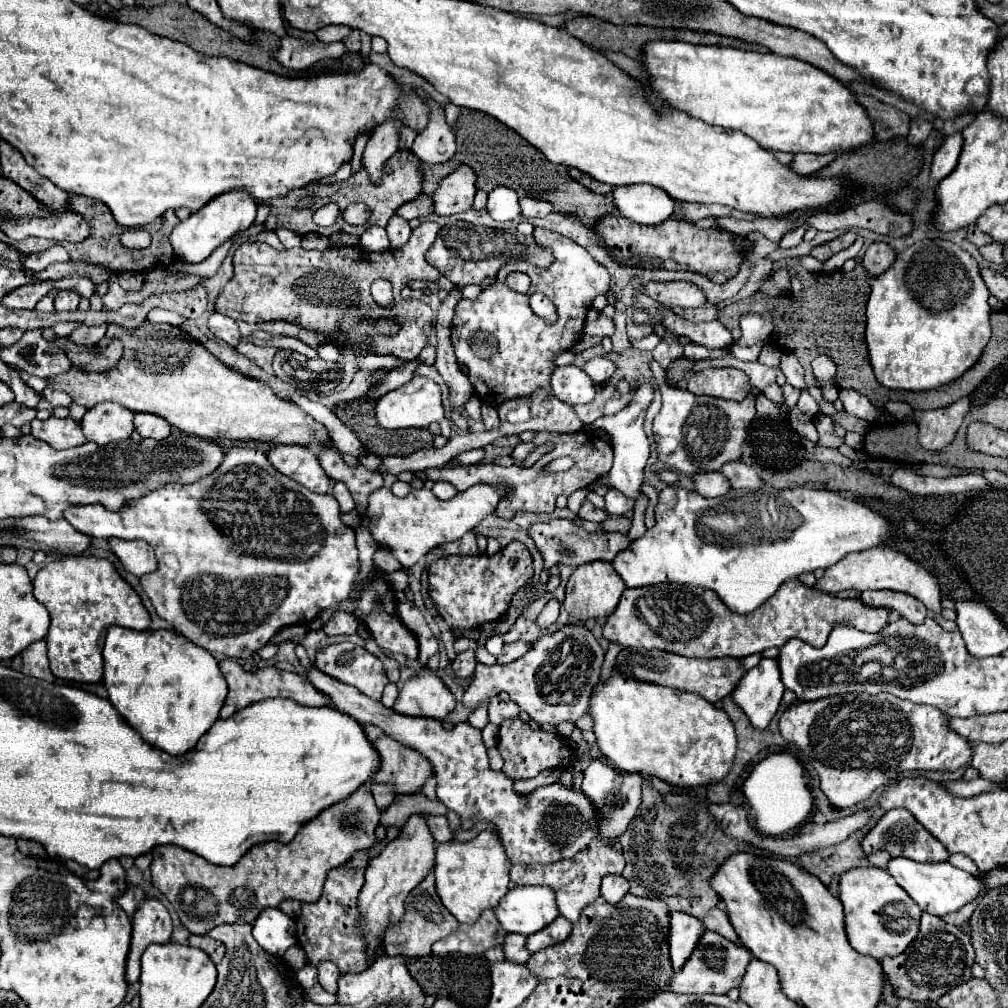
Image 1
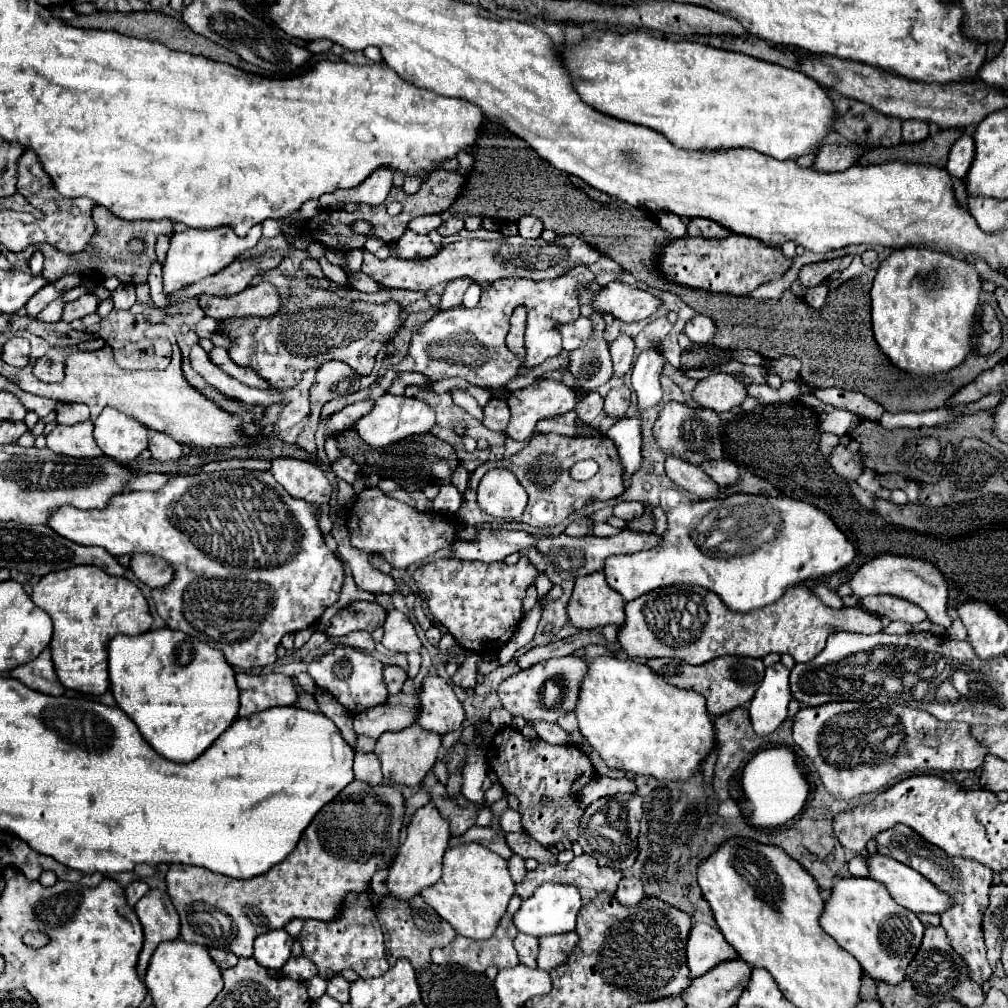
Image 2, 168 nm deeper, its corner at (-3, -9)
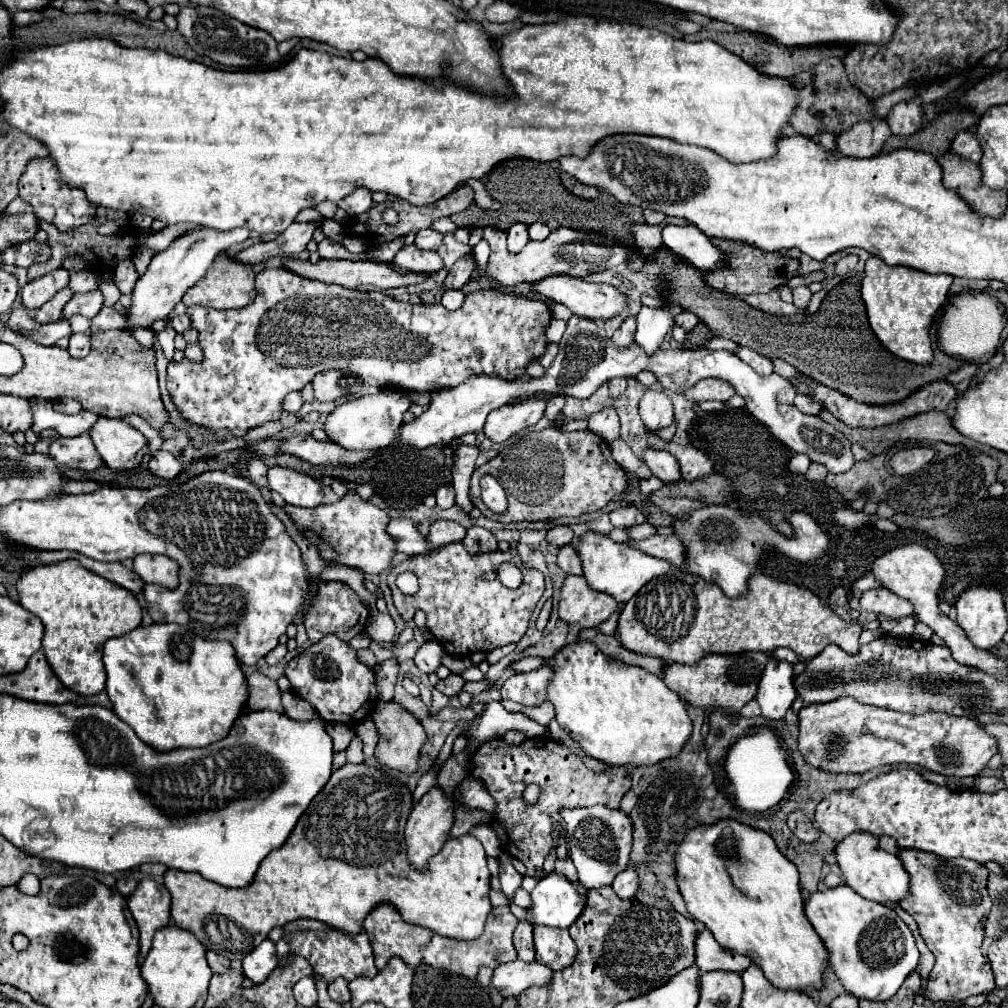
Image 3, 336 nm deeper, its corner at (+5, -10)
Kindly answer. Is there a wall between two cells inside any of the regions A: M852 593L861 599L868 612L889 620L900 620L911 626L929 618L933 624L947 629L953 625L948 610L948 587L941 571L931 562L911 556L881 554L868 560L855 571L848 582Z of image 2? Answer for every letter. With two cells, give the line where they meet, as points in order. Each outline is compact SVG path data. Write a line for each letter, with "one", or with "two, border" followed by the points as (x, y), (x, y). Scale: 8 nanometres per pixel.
A: two, border (861, 599), (872, 594), (896, 595), (916, 603), (928, 617)

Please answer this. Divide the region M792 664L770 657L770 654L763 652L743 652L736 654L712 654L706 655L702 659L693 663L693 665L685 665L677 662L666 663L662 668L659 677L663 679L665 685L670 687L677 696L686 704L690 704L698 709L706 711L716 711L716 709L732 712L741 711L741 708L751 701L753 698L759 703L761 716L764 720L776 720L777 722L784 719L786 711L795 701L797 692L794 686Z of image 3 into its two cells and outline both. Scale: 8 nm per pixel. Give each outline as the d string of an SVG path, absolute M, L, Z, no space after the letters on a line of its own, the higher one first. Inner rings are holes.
M752 651L706 655L693 665L677 662L666 663L659 677L686 704L710 712L720 709L730 713L739 713L745 704L755 698L759 680L761 680L769 658L770 654Z
M770 657L765 664L754 698L761 707L760 715L764 720L783 720L786 711L798 697L793 672L792 664L774 657Z

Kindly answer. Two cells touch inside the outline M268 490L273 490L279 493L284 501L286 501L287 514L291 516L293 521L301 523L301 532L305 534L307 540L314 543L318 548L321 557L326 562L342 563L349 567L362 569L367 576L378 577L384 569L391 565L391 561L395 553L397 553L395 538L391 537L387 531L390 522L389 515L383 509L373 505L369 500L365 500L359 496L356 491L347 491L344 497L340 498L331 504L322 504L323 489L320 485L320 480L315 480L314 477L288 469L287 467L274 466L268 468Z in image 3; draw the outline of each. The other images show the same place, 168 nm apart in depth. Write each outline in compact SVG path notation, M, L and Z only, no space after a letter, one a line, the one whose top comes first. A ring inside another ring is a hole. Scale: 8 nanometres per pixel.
M274 466L268 468L268 490L279 493L287 504L300 508L315 508L322 505L323 489L320 480L288 469Z
M347 491L344 497L331 504L315 508L300 508L287 504L287 514L293 521L301 523L301 532L307 540L314 543L326 562L342 563L349 567L362 569L367 576L378 577L391 565L397 553L395 538L387 531L389 515L369 500L359 496L356 491Z

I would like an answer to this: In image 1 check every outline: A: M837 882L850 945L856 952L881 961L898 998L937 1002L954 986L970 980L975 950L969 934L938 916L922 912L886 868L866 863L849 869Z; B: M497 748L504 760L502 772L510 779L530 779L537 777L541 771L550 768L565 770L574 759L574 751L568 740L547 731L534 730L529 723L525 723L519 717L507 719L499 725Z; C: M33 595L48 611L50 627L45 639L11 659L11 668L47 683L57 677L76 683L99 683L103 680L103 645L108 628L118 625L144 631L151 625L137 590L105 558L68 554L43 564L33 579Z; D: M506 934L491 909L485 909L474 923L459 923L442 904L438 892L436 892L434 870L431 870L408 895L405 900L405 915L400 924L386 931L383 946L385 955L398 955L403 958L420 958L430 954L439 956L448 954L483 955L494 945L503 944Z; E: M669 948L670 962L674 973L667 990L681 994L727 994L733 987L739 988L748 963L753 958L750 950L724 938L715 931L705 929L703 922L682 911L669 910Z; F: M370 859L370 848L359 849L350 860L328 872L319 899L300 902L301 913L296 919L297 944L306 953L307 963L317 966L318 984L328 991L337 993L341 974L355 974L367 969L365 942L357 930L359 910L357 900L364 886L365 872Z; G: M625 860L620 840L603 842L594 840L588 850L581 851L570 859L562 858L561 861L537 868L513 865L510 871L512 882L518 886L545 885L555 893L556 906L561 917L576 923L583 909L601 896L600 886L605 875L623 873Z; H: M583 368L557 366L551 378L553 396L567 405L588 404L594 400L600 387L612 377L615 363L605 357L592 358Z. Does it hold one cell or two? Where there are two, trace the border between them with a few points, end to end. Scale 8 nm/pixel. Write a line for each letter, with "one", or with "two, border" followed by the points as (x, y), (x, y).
A: two, border (923, 912), (920, 916), (917, 934), (906, 948), (897, 955), (886, 955), (881, 960)
B: one
C: two, border (45, 639), (48, 666), (55, 677)
D: two, border (460, 923), (454, 932), (439, 938), (431, 945), (431, 953)
E: two, border (705, 929), (700, 934), (682, 966), (674, 970)
F: two, border (317, 966), (323, 960), (331, 960), (341, 973)
G: one
H: two, border (583, 367), (590, 377), (599, 387)

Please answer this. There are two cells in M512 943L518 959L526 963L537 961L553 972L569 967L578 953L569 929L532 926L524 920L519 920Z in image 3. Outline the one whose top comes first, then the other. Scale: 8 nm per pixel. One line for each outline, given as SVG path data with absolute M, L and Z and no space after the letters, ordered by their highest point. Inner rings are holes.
M519 920L519 924L517 924L512 937L512 943L517 951L518 959L525 961L526 963L535 960L533 930L534 926L530 925L530 923Z
M542 925L533 930L535 960L553 972L566 969L578 953L576 942L569 929L555 929Z

